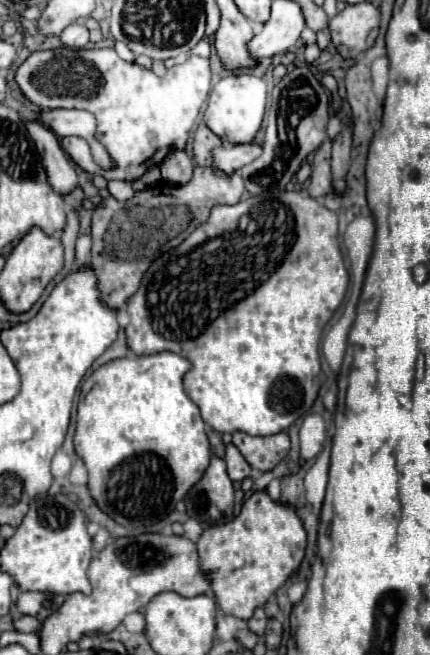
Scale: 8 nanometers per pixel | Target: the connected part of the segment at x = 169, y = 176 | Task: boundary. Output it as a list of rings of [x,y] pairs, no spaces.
[[[174,149],[172,153],[166,155],[166,159],[160,163],[162,179],[172,185],[182,185],[192,177],[194,163],[182,149]]]

